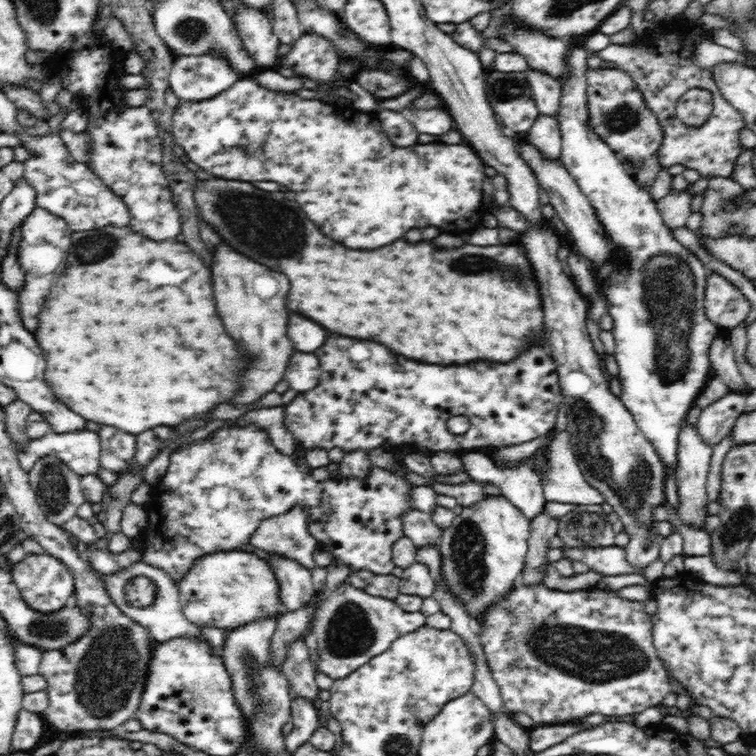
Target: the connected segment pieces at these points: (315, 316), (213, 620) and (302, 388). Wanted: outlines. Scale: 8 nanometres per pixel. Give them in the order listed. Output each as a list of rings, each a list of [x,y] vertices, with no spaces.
[[[215,177],[197,179],[193,197],[200,220],[209,224],[222,242],[248,259],[288,276],[292,284],[292,298],[288,298],[286,306],[290,312],[298,312],[330,332],[374,340],[408,360],[426,364],[466,364],[472,360],[509,363],[530,342],[544,342],[544,311],[538,281],[526,253],[516,242],[480,248],[464,244],[448,250],[428,242],[410,244],[400,238],[370,252],[348,250],[342,244],[326,238],[304,212],[300,234],[300,206],[294,200],[286,200],[282,192],[267,192],[246,181]]]
[[[216,551],[199,556],[177,582],[177,587],[182,612],[198,627],[210,626],[230,631],[284,611],[273,569],[252,552]]]
[[[298,351],[290,357],[284,381],[288,382],[290,389],[303,393],[318,386],[321,373],[319,360],[314,354],[302,354]]]

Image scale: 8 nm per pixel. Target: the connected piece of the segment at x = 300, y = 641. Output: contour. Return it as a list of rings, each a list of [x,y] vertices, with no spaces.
[[[304,636],[298,637],[289,644],[286,658],[281,664],[281,671],[289,680],[291,690],[296,696],[307,698],[310,701],[318,697],[320,689],[314,681],[318,669],[310,660]]]

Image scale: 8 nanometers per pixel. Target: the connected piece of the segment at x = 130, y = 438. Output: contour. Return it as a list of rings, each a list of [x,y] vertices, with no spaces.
[[[102,426],[98,432],[101,442],[100,462],[112,474],[122,474],[134,458],[136,437],[114,426]]]

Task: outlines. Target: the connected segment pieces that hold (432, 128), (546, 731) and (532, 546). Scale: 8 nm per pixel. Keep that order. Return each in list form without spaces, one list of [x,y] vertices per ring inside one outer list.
[[[407,106],[401,112],[419,133],[440,137],[454,128],[453,118],[446,108],[438,106],[428,110],[418,110]]]
[[[581,721],[566,725],[535,726],[529,730],[531,750],[536,754],[544,752],[548,748],[552,748],[554,744],[560,744],[564,740],[568,740],[570,736],[591,728],[592,726]]]
[[[544,511],[529,522],[527,555],[525,568],[519,578],[520,584],[542,586],[543,566],[550,563],[546,554],[551,548],[550,539],[558,534],[558,524],[559,520],[551,518]]]

